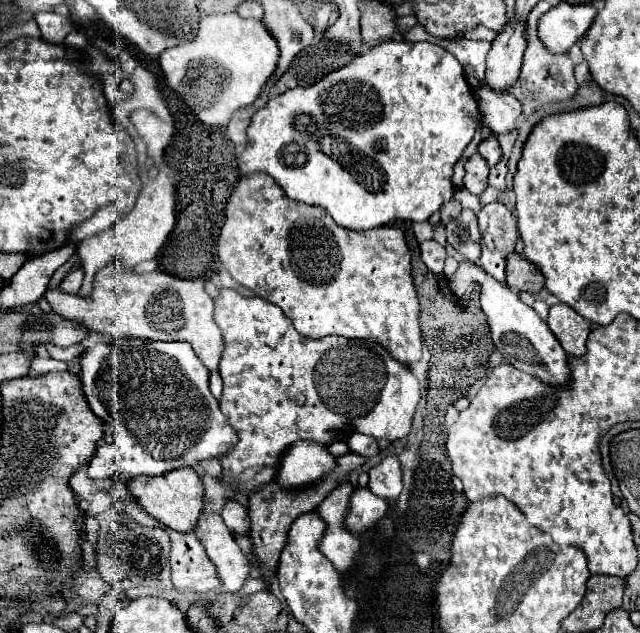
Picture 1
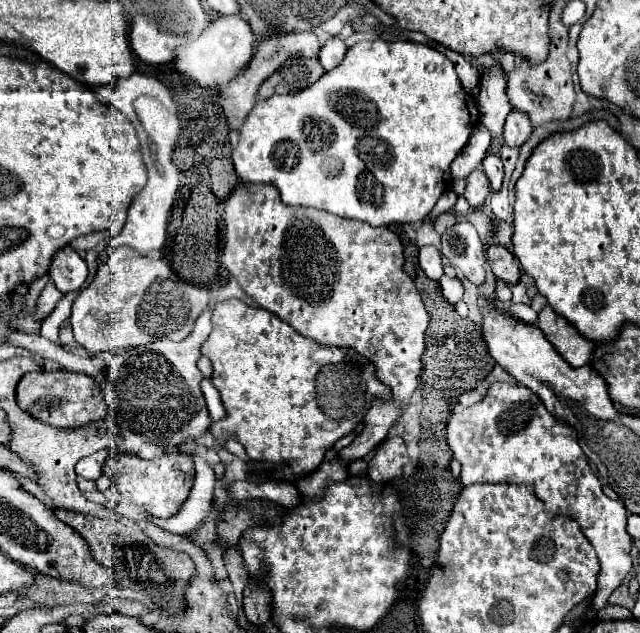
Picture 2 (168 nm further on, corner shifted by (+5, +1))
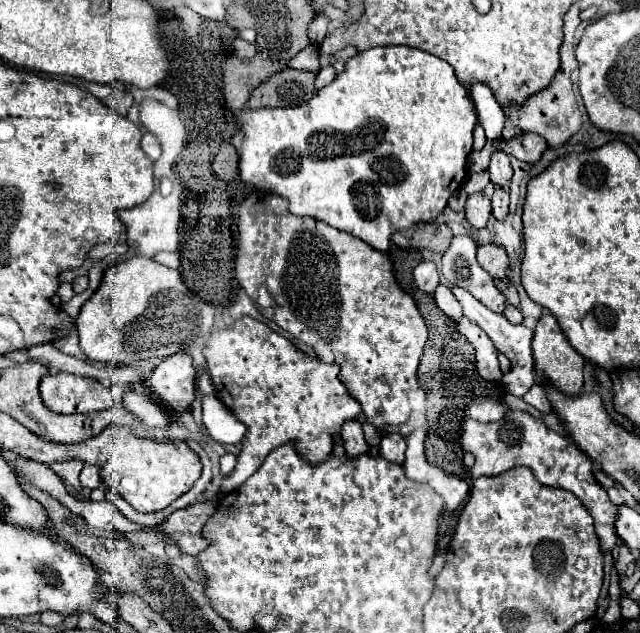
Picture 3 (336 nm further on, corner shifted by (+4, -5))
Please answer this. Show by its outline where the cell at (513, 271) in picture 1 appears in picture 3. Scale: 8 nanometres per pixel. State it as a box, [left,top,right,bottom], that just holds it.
[477,244,509,280]

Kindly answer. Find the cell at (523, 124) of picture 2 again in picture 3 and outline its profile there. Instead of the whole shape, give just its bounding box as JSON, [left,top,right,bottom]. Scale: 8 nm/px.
[505,134,549,164]

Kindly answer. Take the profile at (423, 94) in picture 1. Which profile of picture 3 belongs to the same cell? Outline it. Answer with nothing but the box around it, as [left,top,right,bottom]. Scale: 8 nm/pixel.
[239,46,477,252]

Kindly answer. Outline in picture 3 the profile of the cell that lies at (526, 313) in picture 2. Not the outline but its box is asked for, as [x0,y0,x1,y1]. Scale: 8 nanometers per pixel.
[451,286,535,396]

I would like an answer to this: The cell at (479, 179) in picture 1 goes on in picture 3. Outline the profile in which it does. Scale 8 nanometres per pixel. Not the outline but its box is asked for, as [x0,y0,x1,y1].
[465,192,491,228]

